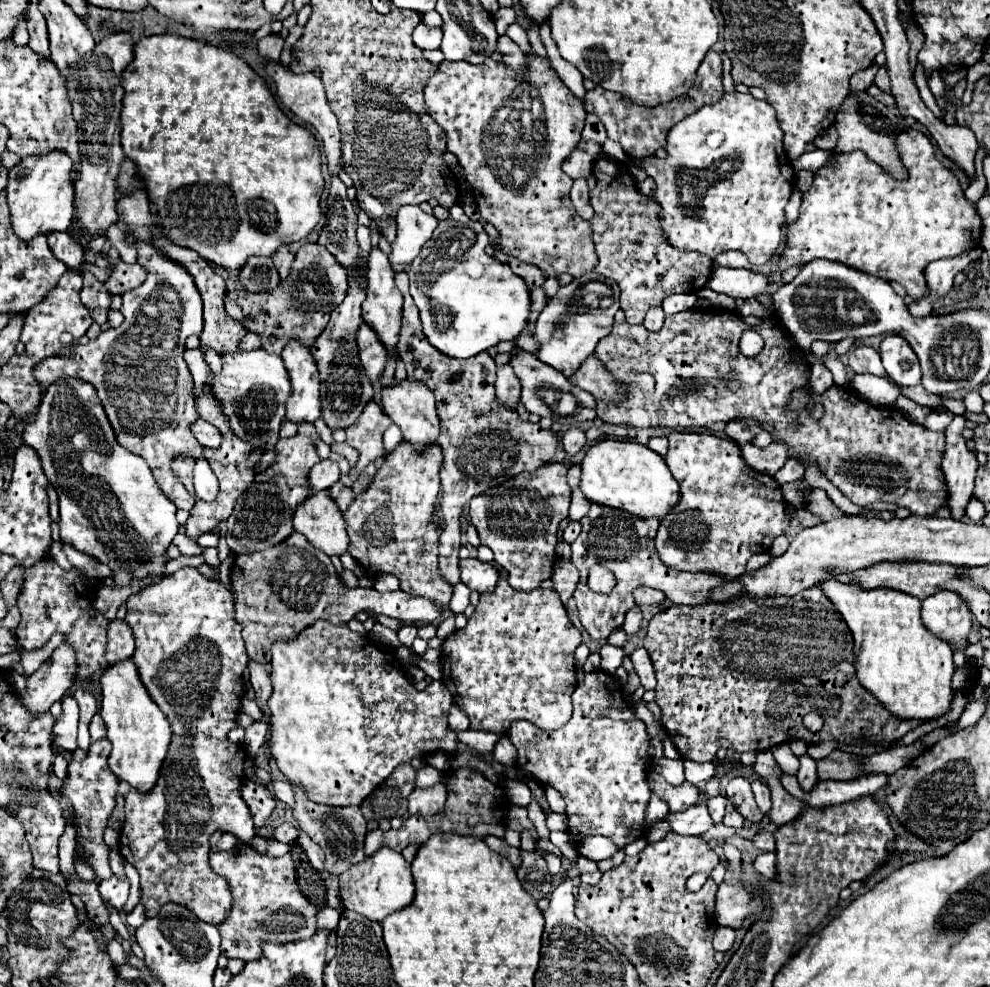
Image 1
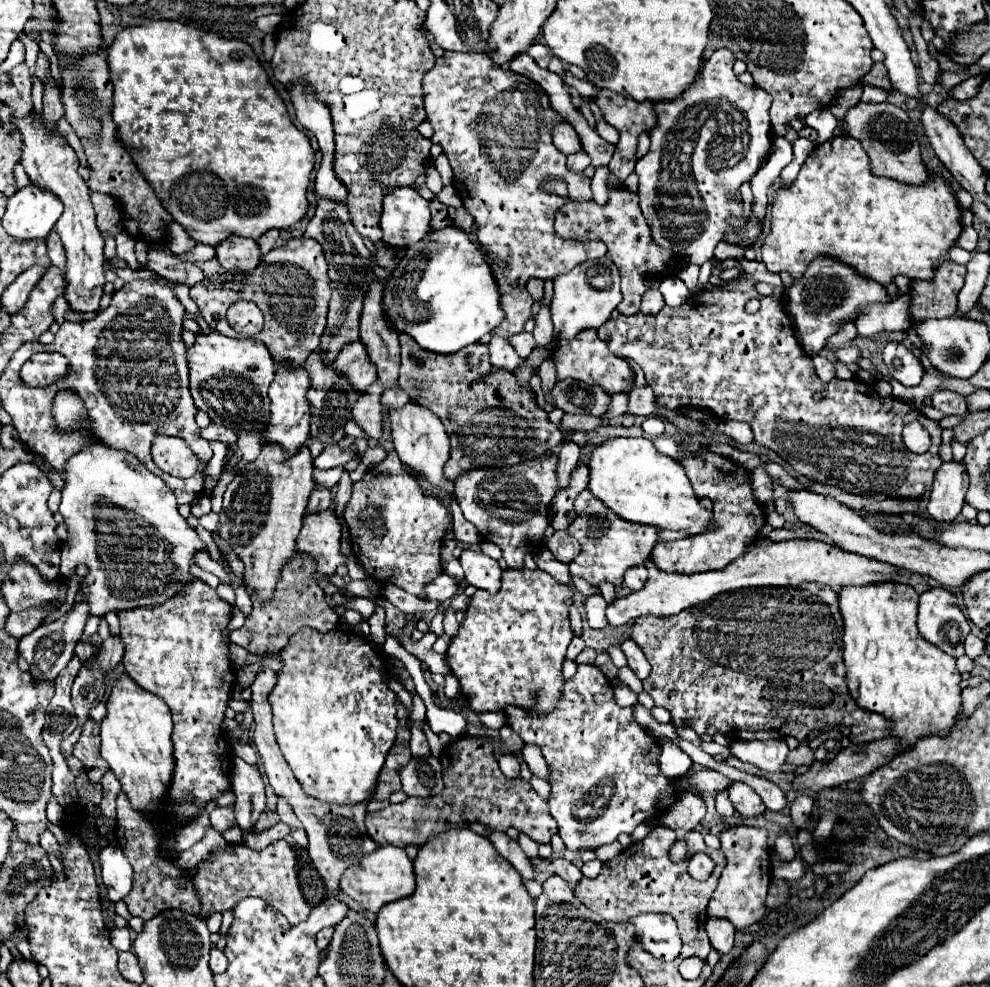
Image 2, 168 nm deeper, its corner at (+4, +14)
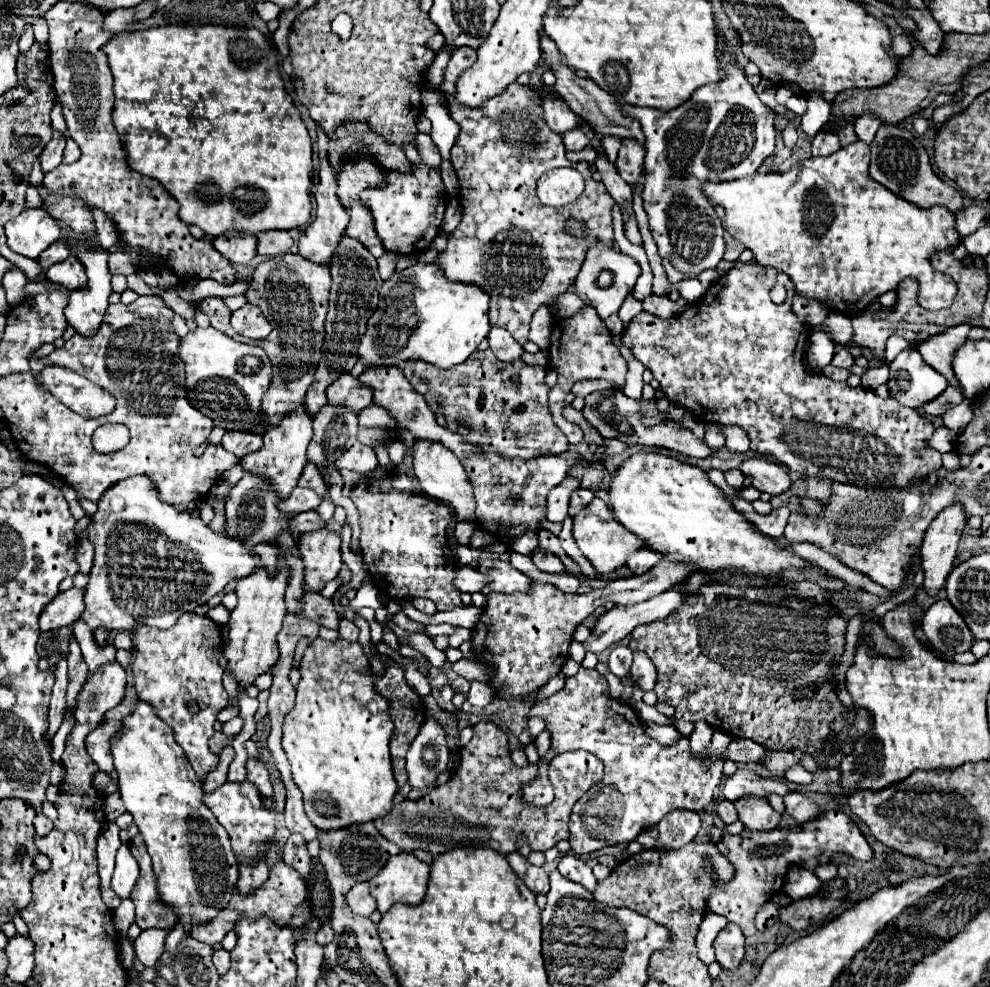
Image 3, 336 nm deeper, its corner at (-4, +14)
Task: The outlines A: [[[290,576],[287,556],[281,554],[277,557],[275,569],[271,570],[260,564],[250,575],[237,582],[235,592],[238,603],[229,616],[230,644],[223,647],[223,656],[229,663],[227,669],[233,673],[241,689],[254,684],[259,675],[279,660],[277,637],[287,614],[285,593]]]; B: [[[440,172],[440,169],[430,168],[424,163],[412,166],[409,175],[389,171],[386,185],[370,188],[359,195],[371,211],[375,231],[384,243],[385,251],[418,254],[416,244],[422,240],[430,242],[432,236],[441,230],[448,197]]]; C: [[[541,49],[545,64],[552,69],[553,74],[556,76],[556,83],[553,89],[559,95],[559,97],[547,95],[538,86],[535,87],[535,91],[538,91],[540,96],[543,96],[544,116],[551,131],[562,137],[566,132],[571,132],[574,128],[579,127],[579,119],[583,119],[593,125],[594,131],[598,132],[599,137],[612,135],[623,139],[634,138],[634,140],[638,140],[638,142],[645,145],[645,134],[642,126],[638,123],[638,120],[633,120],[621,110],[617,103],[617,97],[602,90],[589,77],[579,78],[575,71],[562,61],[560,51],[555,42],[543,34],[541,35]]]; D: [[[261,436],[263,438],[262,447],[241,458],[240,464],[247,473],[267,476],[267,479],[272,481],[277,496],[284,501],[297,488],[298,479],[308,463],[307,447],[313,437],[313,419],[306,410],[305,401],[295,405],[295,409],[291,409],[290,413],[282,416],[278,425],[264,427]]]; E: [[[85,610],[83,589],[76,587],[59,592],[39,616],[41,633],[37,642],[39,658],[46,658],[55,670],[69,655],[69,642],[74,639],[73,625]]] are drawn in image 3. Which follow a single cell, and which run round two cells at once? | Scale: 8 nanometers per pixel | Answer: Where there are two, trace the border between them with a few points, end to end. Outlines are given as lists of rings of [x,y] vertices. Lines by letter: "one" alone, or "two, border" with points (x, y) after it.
A: one
B: one
C: two, border (558, 98), (568, 107), (579, 118)
D: one
E: two, border (72, 625), (66, 624), (41, 632)

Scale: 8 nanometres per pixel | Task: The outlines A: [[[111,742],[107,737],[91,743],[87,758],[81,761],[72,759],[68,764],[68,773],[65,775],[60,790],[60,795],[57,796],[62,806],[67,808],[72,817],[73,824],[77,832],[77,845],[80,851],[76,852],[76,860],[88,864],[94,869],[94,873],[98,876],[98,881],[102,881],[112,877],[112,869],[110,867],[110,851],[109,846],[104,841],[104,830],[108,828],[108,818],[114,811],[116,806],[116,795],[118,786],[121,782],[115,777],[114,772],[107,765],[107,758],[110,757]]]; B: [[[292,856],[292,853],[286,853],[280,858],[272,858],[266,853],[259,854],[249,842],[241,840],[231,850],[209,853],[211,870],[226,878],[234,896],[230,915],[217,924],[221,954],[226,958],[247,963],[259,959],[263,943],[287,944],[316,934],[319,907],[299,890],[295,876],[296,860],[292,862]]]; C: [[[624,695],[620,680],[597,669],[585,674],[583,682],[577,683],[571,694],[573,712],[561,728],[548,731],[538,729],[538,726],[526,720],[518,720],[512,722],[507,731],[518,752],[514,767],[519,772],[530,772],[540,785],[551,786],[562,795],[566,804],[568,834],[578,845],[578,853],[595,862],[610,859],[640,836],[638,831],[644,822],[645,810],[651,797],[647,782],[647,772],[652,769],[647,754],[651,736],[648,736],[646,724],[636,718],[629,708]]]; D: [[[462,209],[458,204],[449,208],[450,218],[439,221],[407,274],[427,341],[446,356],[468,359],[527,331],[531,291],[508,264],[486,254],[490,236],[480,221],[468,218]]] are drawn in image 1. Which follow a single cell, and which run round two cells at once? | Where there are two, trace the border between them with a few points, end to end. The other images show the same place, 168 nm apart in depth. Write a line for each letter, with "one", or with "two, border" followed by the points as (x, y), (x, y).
A: one
B: one
C: two, border (576, 844), (588, 835), (600, 834), (607, 835), (621, 849)
D: one

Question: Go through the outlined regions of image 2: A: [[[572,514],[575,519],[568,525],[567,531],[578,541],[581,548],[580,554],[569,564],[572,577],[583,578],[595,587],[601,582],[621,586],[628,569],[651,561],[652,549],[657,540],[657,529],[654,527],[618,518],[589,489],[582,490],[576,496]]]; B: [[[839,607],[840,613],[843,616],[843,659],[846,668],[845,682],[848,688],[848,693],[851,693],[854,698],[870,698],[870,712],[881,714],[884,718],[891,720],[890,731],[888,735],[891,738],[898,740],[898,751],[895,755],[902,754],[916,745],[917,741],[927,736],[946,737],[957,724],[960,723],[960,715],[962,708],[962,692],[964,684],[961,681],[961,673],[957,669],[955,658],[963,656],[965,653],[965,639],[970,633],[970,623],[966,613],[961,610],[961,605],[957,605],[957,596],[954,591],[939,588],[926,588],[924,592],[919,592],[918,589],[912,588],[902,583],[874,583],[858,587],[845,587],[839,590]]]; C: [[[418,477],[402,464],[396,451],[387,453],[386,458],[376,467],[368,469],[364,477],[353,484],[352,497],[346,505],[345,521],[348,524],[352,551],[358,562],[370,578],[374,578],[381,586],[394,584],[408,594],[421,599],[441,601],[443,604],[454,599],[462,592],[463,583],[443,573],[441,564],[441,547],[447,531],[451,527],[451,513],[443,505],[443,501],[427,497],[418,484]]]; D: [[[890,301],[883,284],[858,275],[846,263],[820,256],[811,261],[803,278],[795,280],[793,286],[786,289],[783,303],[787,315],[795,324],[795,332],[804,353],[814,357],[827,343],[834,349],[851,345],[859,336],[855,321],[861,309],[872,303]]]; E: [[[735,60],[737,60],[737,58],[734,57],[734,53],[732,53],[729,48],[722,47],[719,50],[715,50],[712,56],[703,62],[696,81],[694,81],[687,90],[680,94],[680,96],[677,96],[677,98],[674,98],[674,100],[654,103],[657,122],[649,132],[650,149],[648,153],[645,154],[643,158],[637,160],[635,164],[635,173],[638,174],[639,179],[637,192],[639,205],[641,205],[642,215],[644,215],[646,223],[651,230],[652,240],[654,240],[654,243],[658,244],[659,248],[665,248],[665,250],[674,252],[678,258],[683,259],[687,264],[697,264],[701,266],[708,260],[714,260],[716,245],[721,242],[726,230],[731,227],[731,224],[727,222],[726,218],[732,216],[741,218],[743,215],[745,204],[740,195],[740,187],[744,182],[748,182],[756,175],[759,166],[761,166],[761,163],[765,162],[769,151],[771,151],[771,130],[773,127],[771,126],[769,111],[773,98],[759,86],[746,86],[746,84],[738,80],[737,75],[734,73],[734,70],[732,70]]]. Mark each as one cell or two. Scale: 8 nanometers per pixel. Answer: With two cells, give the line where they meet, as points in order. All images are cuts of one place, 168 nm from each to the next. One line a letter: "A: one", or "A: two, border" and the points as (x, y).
A: one
B: two, border (920, 592), (918, 594), (916, 615), (917, 630), (927, 641), (933, 643), (954, 659)
C: two, border (442, 573), (433, 578), (424, 587), (423, 594), (426, 597)
D: two, border (854, 321), (850, 319), (843, 323), (827, 340), (828, 342)
E: one

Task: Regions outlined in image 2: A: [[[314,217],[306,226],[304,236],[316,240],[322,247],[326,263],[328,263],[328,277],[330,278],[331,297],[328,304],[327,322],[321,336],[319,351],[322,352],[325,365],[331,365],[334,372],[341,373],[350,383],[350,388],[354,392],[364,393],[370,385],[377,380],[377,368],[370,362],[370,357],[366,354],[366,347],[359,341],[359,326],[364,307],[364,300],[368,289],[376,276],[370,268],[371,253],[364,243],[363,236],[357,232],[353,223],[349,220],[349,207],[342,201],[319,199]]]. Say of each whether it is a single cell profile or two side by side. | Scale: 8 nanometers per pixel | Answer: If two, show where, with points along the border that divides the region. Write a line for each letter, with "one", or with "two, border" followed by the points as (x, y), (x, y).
A: two, border (358, 341), (348, 343), (337, 354), (331, 364)

